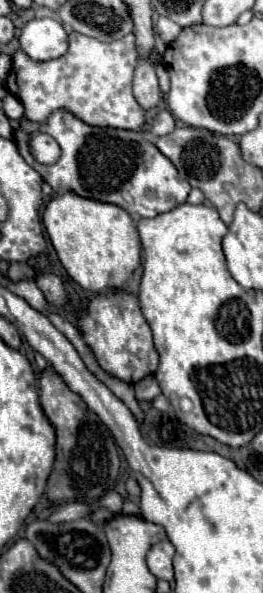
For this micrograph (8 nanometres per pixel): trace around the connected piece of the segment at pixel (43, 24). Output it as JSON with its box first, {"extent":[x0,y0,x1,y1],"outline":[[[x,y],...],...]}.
{"extent":[19,17,69,61],"outline":[[[49,17],[31,19],[19,35],[19,45],[33,61],[57,59],[69,47],[63,25]]]}

